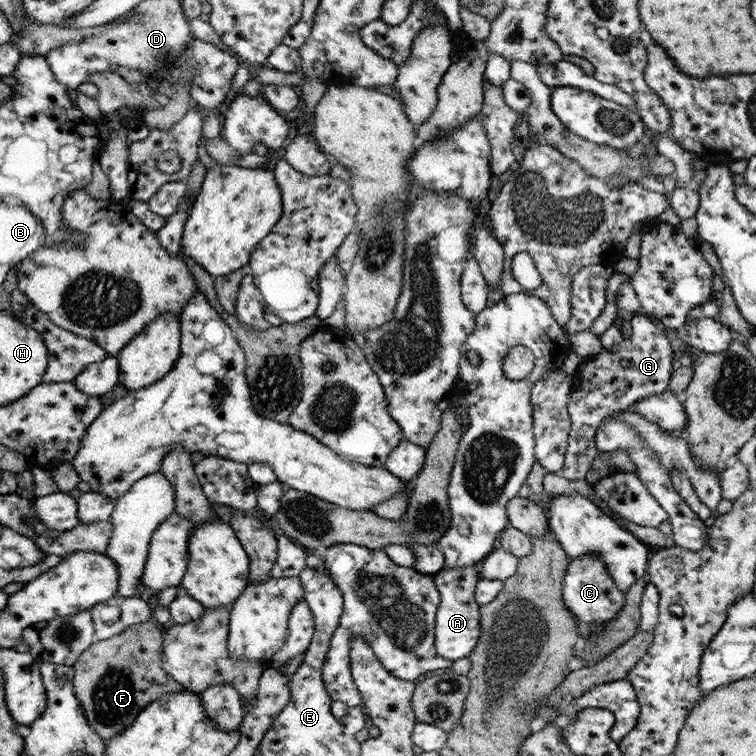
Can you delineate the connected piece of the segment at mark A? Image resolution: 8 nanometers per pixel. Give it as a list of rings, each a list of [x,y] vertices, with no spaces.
[[[478,564],[467,567],[439,570],[433,576],[440,604],[435,617],[435,650],[438,656],[448,661],[468,658],[480,639],[480,607],[474,592],[480,579]]]

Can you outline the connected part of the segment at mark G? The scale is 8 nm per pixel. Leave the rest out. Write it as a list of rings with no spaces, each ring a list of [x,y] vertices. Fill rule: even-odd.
[[[638,312],[631,319],[632,334],[629,340],[615,344],[613,348],[603,348],[595,356],[584,359],[573,380],[567,409],[571,427],[562,476],[568,480],[584,479],[591,469],[598,452],[595,435],[597,428],[608,416],[630,409],[641,398],[656,396],[667,391],[672,369],[672,349],[670,341],[658,323]]]

